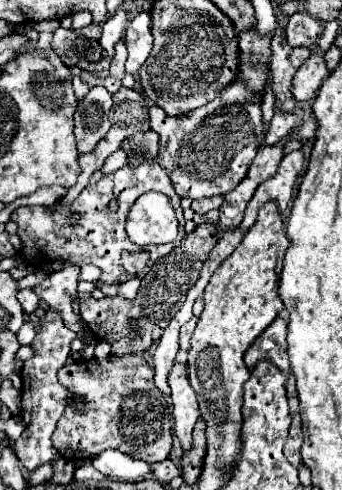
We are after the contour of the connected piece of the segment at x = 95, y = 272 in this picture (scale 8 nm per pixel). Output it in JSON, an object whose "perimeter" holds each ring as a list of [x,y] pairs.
{"perimeter":[[[82,264],[82,272],[80,272],[80,280],[88,280],[88,282],[98,282],[102,270],[94,264]]]}

